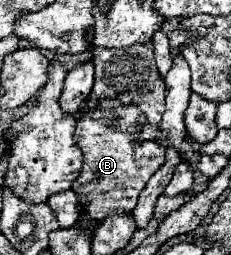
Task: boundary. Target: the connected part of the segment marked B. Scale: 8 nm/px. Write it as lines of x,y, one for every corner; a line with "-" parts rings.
103,98
95,110
85,110
77,118
75,142
83,154
83,168
73,182
81,206
91,218
101,222
113,212
131,212
143,184
163,164
165,148
155,140
141,140
141,124
145,116
139,106
123,104
119,98

